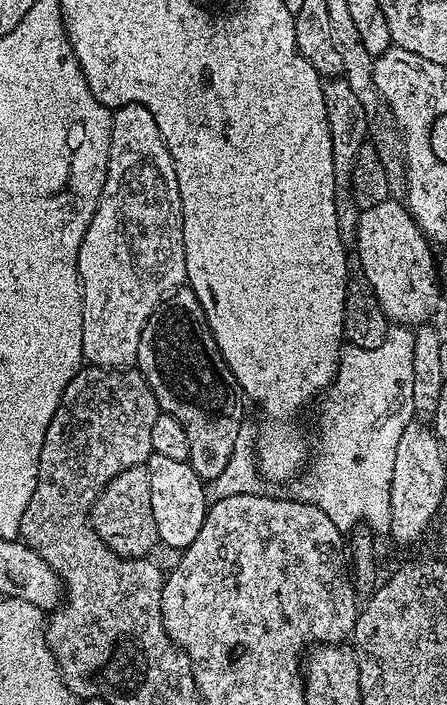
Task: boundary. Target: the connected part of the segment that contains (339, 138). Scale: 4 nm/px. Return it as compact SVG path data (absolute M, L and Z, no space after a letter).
M332 78L324 84L324 101L326 102L326 122L330 122L330 142L334 150L334 182L336 197L334 210L338 214L338 234L346 246L356 243L356 227L361 209L352 196L352 172L356 169L360 147L368 140L368 123L366 110L362 110L362 102L350 90L343 78Z

